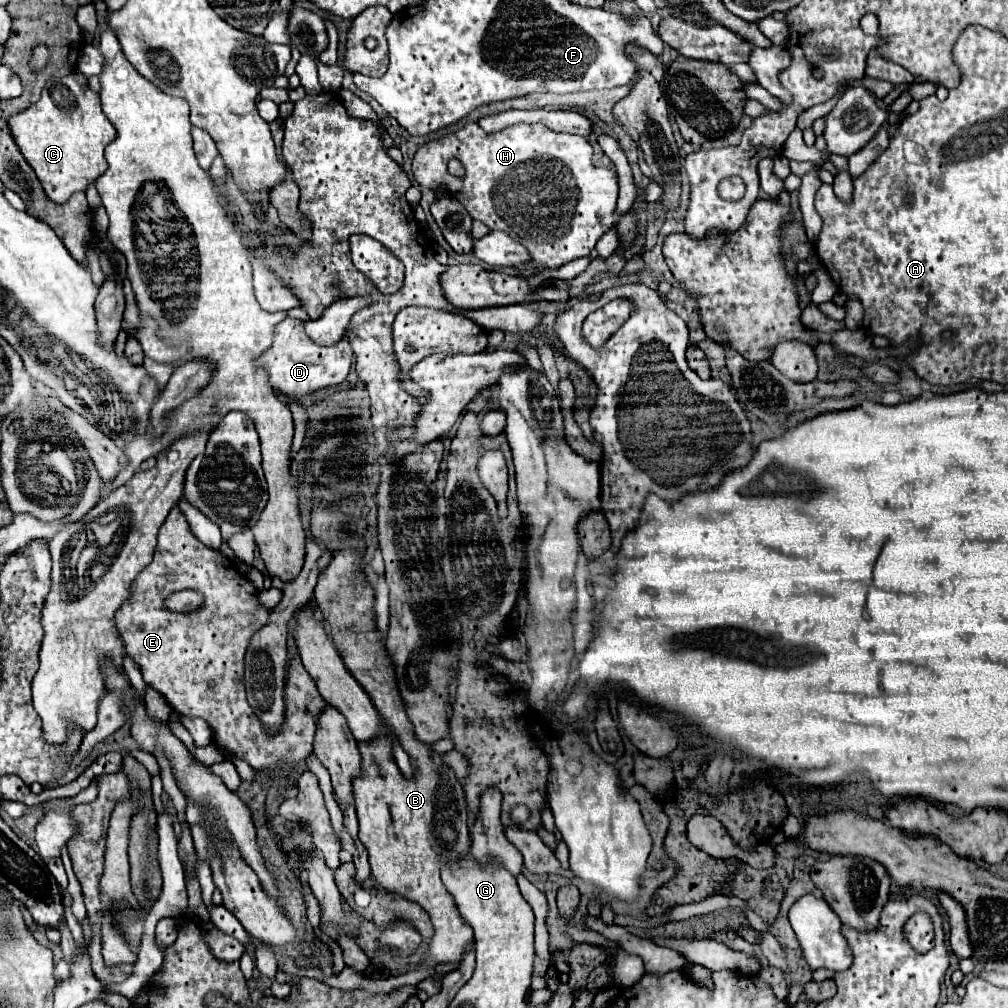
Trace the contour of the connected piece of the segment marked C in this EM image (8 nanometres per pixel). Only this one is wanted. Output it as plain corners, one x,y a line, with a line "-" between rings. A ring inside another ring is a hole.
82,72
48,80
42,98
8,120
14,142
34,168
46,196
56,204
64,204
78,190
84,192
106,172
104,148
116,136
114,126
100,108
100,96
88,86
82,86
78,74

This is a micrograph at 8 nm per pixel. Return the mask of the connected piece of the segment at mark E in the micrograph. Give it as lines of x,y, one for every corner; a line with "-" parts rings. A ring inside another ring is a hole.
172,508
158,532
154,560
136,578
130,600
116,612
116,624
126,644
126,652
138,664
144,682
160,692
176,712
204,718
212,728
216,746
228,748
254,770
280,772
280,766
290,770
302,764
306,756
312,754
314,740
314,754
330,770
334,792
344,804
348,804
352,796
352,780
360,770
358,744
346,718
334,706
328,704
322,712
324,700
318,694
312,676
304,670
300,656
290,664
286,720
278,734
268,736
246,702
242,660
250,636
266,624
268,614
268,610
258,606
252,582
242,578
236,564
218,550
204,546
190,532
180,508
-
180,590
202,592
204,606
192,614
166,612
162,608
164,598

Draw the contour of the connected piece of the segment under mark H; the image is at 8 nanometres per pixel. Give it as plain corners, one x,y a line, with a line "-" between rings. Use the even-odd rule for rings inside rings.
468,122
458,132
440,136
418,148
412,170
420,186
428,190
444,188
446,194
468,208
474,220
484,222
490,230
508,232
516,242
530,250
530,264
560,268
566,262
588,256
596,242
616,224
618,174
610,168
594,168
592,160
584,160
576,150
584,150
576,134
562,134
544,124
514,124
500,132
484,132
478,122
-
458,158
464,168
464,178
448,176
448,162

